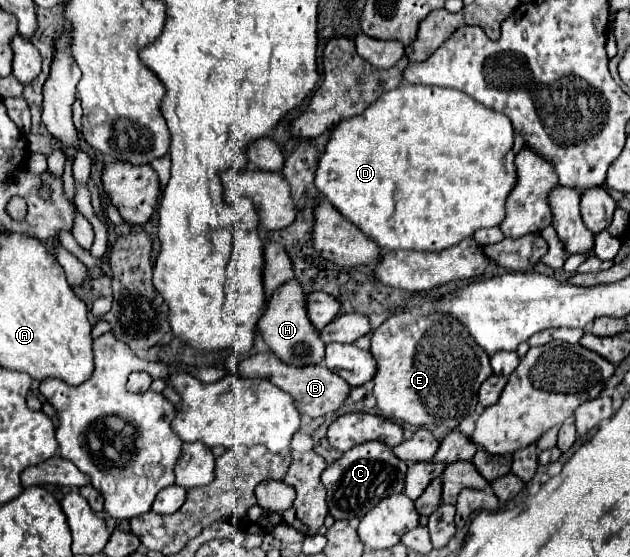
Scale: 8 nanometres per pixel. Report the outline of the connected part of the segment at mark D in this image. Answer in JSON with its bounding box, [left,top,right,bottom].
[315,84,517,252]

